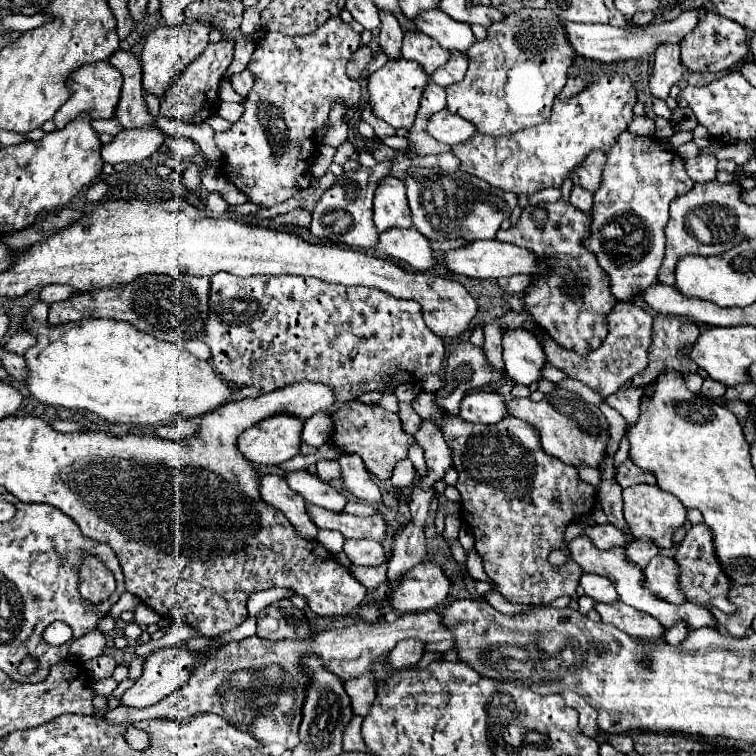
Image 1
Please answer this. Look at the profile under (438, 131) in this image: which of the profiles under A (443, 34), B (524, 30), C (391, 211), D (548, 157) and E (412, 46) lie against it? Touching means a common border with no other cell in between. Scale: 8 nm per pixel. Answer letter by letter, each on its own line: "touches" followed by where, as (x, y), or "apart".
A: apart
B: touches (463, 118)
C: apart
D: touches (465, 141)
E: apart

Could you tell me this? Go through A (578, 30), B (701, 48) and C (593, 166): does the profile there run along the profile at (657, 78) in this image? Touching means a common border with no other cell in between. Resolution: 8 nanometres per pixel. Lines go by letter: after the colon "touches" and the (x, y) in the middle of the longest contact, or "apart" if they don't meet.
A: touches (664, 44)
B: touches (680, 58)
C: apart

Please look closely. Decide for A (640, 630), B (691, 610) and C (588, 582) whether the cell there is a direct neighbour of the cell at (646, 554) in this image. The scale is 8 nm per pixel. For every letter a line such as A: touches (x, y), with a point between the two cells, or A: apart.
A: apart
B: touches (629, 561)
C: apart

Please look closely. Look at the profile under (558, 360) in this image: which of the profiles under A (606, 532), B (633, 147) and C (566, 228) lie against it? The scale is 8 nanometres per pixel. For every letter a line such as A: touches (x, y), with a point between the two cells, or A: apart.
A: apart
B: touches (625, 300)
C: touches (575, 351)

